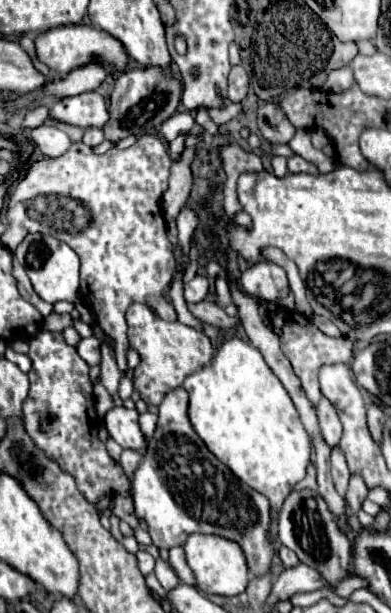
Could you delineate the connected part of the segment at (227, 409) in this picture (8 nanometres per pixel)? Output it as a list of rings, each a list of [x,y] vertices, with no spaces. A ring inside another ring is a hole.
[[[229,338],[221,344],[207,366],[185,378],[183,388],[189,392],[189,418],[199,438],[241,482],[267,496],[271,508],[277,512],[293,486],[305,478],[311,456],[311,440],[299,420],[299,412],[293,406],[291,396],[267,366],[261,352],[241,338]]]

